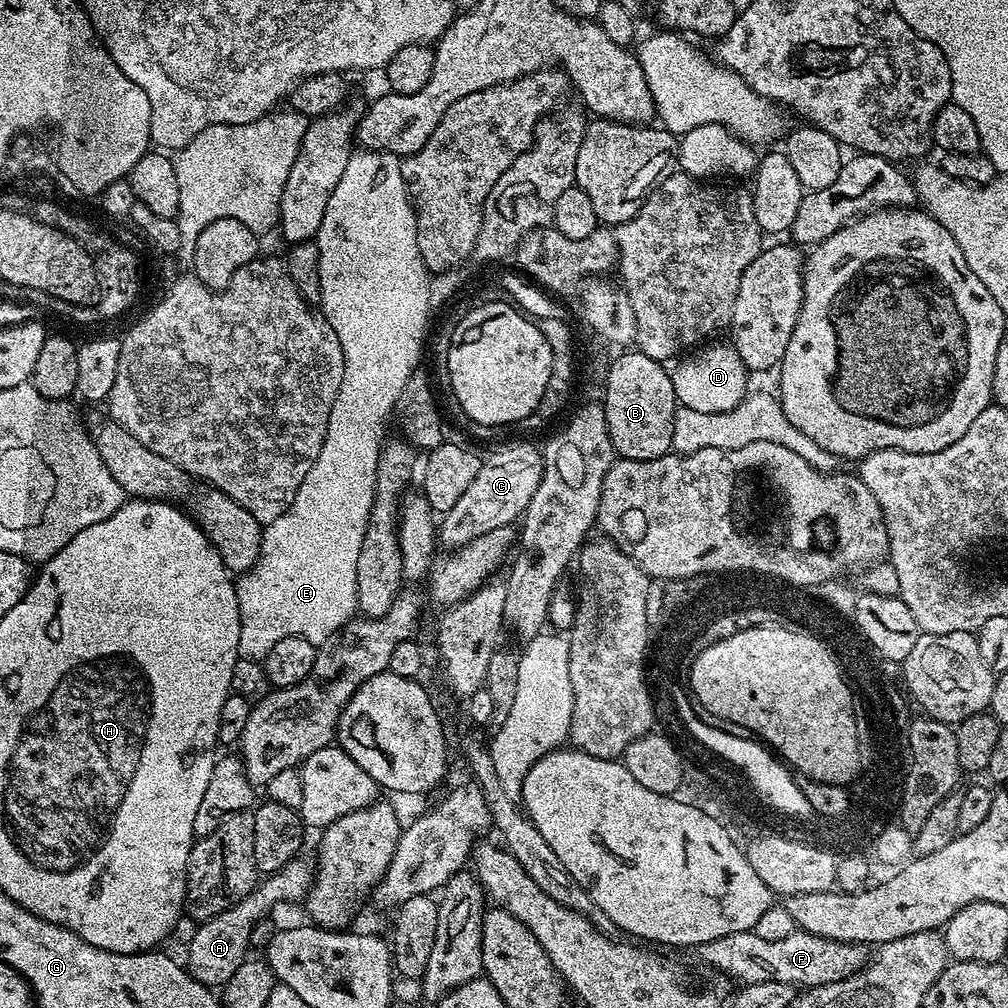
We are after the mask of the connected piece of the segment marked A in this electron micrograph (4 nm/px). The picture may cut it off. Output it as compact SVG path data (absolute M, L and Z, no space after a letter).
M295 856L290 862L286 862L286 866L282 866L282 870L261 879L246 898L197 927L200 929L193 934L192 941L188 944L188 961L186 960L187 970L195 980L213 990L227 984L230 978L234 978L234 970L238 970L238 966L249 959L251 934L256 924L260 920L269 919L273 915L271 912L279 904L288 904L291 900L303 901L307 897L312 882L316 879L316 866L306 856Z

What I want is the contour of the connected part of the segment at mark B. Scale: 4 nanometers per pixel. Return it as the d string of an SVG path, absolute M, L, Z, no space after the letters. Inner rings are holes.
M639 350L621 352L624 353L620 357L617 355L609 363L608 375L603 382L602 403L606 414L606 426L610 430L610 442L617 457L622 460L653 460L669 455L673 451L671 434L674 433L674 418L678 407L672 373L661 361L650 358Z

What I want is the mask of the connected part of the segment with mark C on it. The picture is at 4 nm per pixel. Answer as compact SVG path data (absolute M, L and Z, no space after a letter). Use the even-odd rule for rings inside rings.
M516 440L513 444L504 444L494 449L488 460L486 456L481 463L478 475L462 493L462 498L454 502L450 511L443 513L438 524L439 543L443 547L445 544L445 549L455 550L474 538L482 538L482 534L490 534L490 530L515 525L528 509L530 498L534 498L534 490L538 490L543 469L541 449L524 440Z

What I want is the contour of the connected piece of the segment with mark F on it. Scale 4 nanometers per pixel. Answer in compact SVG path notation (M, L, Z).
M755 930L735 932L722 938L714 938L705 944L695 945L694 952L697 965L717 968L730 978L737 981L740 979L741 985L786 982L804 990L816 988L820 984L838 982L842 978L850 978L870 960L869 949L863 944L838 942L803 930L794 931L788 937L774 942L769 942L767 938L758 938Z

